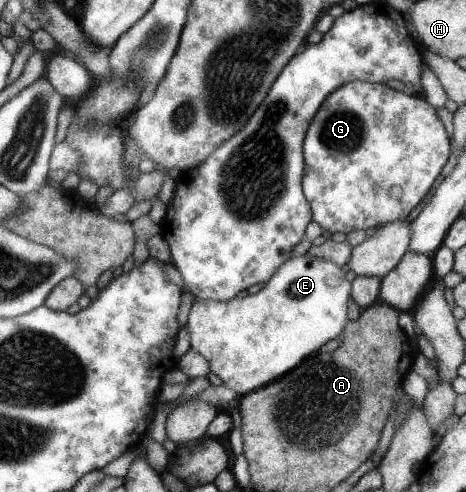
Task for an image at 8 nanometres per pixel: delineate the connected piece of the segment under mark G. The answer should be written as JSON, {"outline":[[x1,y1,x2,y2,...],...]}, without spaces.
{"outline":[[351,81,343,86,337,87,335,91,329,94,328,98,321,103,320,110,316,112,313,118,313,128,309,129,309,136,305,135,305,196,309,196,309,202,313,204,312,220,321,228,331,234,343,232,347,234,351,230,363,229,369,233,377,227,391,223,399,219,405,219,406,216,424,200,424,196,430,194,441,177,440,172,444,168,445,162,448,162,449,152,449,134,439,120,435,107,428,103,427,99,417,96,407,96,401,91,393,90,384,83,370,83,367,81]]}

